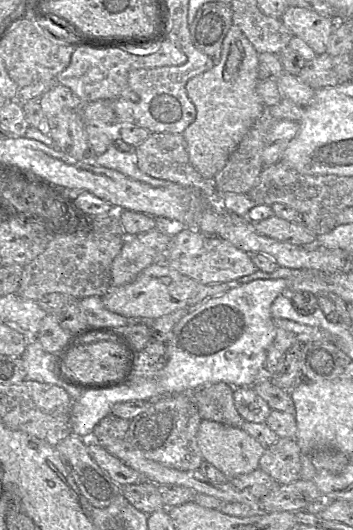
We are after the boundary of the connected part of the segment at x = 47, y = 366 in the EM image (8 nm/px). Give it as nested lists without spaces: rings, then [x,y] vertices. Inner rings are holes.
[[[30,341],[21,356],[26,380],[55,385],[65,389],[74,400],[81,391],[59,380],[53,371],[53,354],[46,352],[36,341]]]

